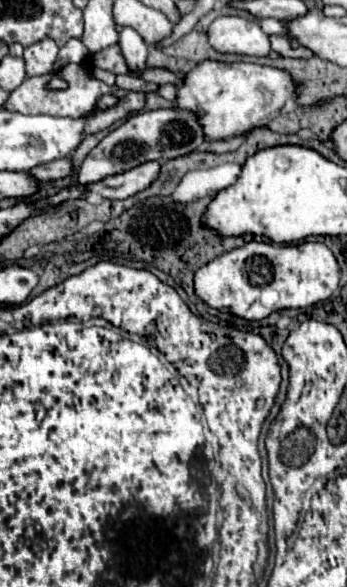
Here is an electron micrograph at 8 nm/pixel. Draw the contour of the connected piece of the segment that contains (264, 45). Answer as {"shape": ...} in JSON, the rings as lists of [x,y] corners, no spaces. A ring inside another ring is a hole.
{"shape":[[[219,16],[209,26],[209,44],[217,52],[269,56],[271,44],[257,20],[243,16]]]}

